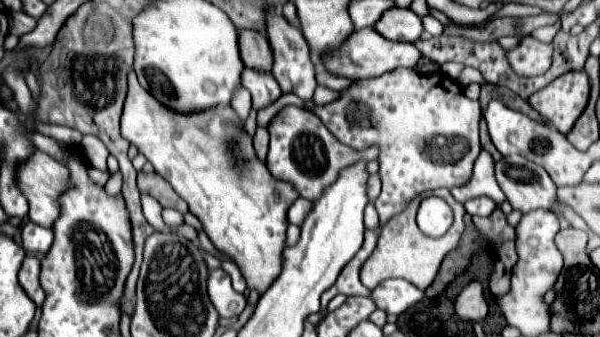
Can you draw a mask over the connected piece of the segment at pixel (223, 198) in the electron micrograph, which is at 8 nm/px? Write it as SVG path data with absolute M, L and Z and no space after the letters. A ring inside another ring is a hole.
M131 70L121 116L121 136L135 144L153 164L155 172L189 204L191 214L199 218L213 246L239 266L247 288L263 294L275 282L277 274L281 274L285 232L289 226L287 210L299 194L289 182L275 180L265 162L255 156L251 138L231 106L201 112L177 114L177 110L161 106L137 82Z

